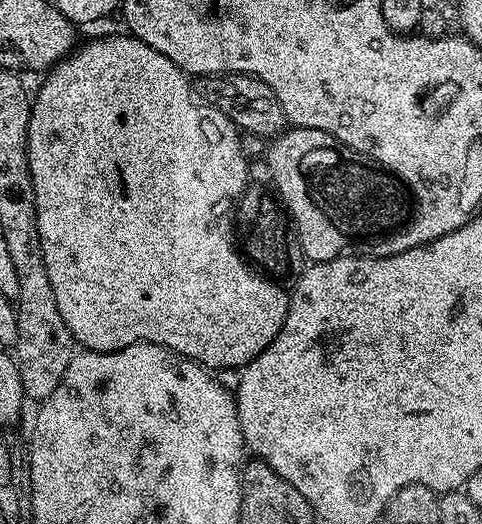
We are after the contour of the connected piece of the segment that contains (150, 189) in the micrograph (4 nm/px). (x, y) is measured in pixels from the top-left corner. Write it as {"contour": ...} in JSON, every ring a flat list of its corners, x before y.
{"contour":[[122,35,123,37,99,37,96,41,87,41,78,46,71,54,64,57,62,61,55,62,51,66,47,77,43,81,43,86,39,89,39,94,34,94,31,102,31,118,29,119,29,131,27,132,27,154,29,155,29,171,33,179,33,195,35,196,35,206,37,207,37,231,41,239,41,255,45,255,45,271,49,271,49,283,53,287,53,299,57,299,57,311,61,315,61,319,65,319,65,327,69,327,72,337,84,350,93,353,108,353,109,351,117,351,124,349,130,345,135,345,139,341,148,341,154,345,164,345,166,349,172,349,174,353,180,353,182,357,187,357,191,361,197,362,208,371,218,371,221,369,239,369,244,365,248,365,253,358,261,355,261,351,265,351,265,347,269,347,269,343,273,343,273,339,281,331,281,327,285,323,285,315,287,314,287,303,289,300,288,290,282,289,279,285,274,285,271,281,266,281,266,276,258,277,256,270,245,260,244,254,237,248,237,233,233,228,233,221,227,217,223,217,227,212,236,208,237,202,243,196,248,188,249,182,249,159,241,151,241,143,239,142,240,130,232,123,228,117,219,109,212,109,206,101,200,99,189,80,188,74,169,59,165,59,165,55,161,55,161,51,153,51,153,47,149,47,145,43,141,43,141,39,130,35]]}

